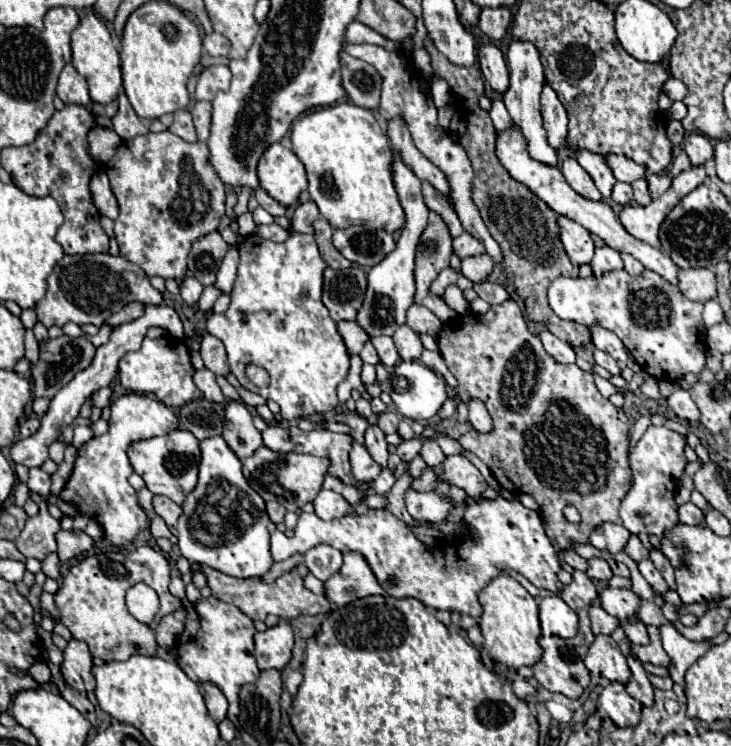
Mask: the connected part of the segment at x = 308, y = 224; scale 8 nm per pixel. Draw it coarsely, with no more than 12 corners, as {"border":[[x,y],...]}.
{"border":[[312,200],[292,216],[292,230],[314,234],[318,208]]}

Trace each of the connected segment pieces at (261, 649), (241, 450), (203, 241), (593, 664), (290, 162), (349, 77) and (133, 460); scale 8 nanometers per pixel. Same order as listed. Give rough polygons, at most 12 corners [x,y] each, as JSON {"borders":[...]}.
{"borders":[[[288,622],[256,634],[260,670],[282,670],[292,658]],[[244,402],[226,404],[222,436],[240,460],[262,446]],[[218,232],[200,238],[188,254],[190,274],[214,284],[228,244]],[[596,636],[586,662],[608,680],[626,684],[630,668],[610,636]],[[272,144],[258,162],[260,188],[282,206],[308,188],[296,154]],[[340,52],[350,100],[376,110],[382,76],[368,62]],[[188,430],[134,442],[128,458],[154,494],[182,504],[198,482]]]}

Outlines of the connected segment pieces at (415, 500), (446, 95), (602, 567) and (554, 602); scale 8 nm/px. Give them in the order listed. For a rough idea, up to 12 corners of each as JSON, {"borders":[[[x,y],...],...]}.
{"borders":[[[408,488],[406,508],[414,520],[440,522],[452,510],[434,492]],[[442,78],[432,80],[430,94],[438,109],[452,97],[450,87]],[[604,558],[588,560],[588,576],[610,580],[612,570]],[[560,596],[540,600],[544,636],[572,638],[578,616]]]}

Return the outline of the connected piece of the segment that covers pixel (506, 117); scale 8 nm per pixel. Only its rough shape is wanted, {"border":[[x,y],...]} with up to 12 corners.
{"border":[[514,40],[510,88],[494,100],[498,132],[516,124],[530,158],[556,166],[540,116],[544,68],[534,42]]}

